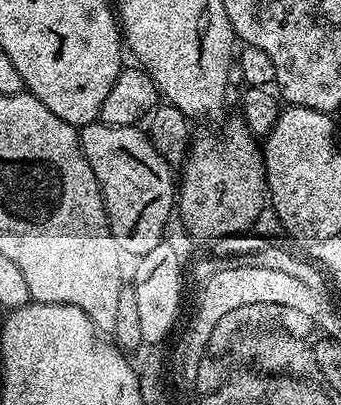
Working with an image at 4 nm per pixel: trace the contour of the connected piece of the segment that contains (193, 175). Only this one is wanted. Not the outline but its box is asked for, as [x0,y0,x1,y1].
[177,119,269,240]

